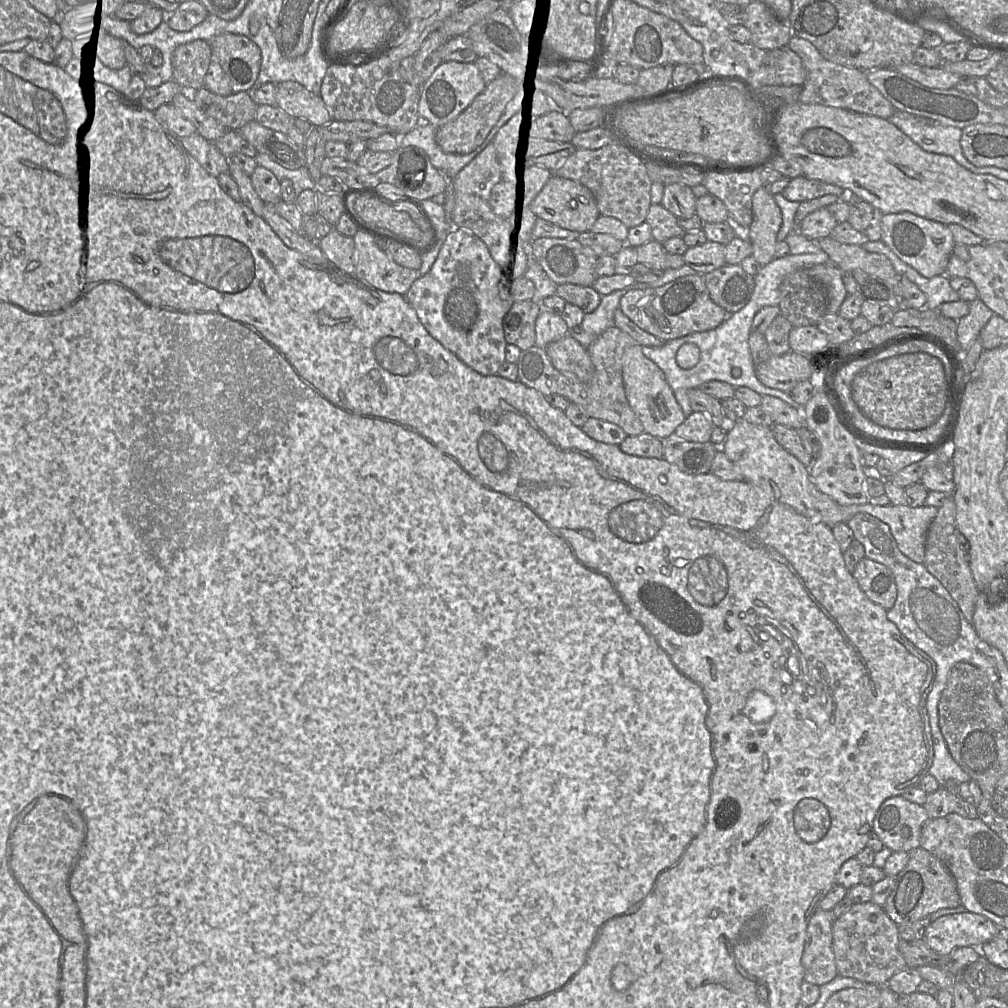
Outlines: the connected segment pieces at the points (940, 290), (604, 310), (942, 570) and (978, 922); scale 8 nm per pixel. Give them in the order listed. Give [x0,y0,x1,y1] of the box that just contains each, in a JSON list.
[[862,240,960,309],[570,289,630,348],[924,495,980,625],[924,911,1000,955]]

